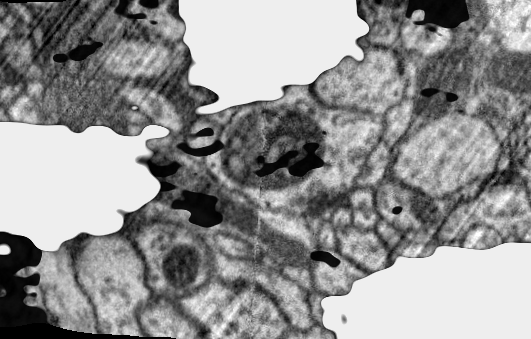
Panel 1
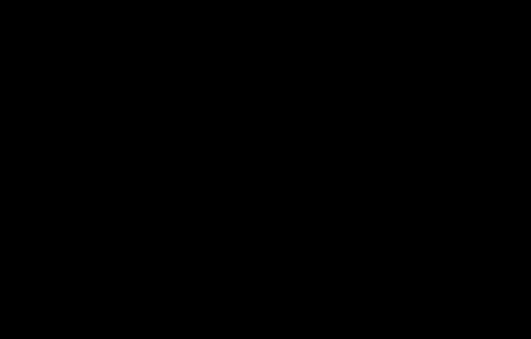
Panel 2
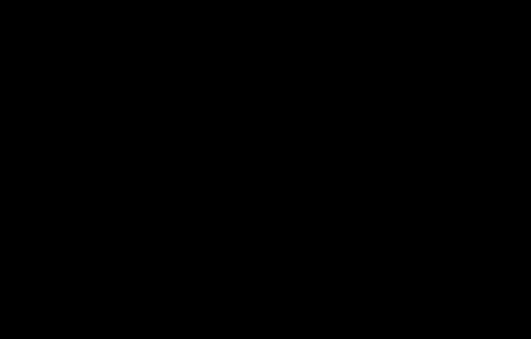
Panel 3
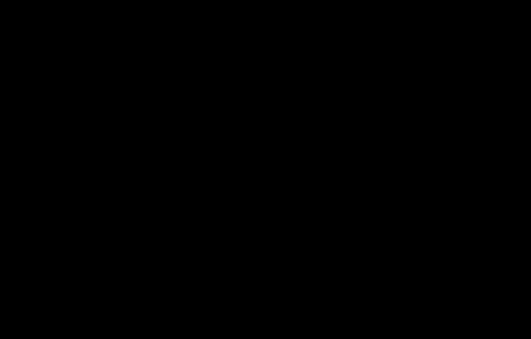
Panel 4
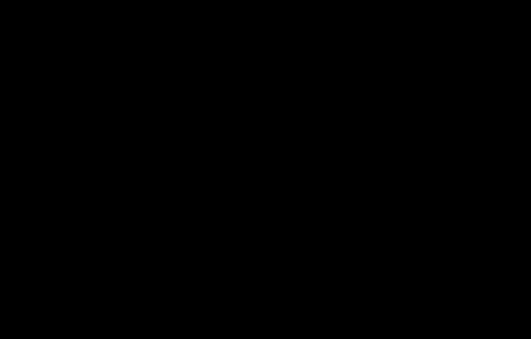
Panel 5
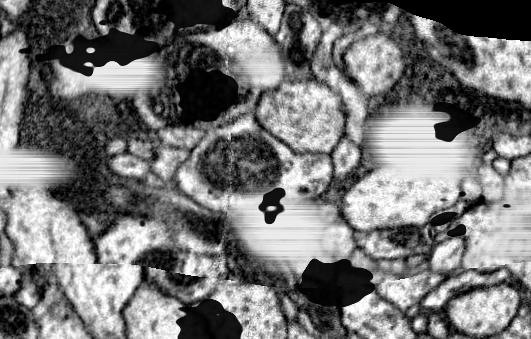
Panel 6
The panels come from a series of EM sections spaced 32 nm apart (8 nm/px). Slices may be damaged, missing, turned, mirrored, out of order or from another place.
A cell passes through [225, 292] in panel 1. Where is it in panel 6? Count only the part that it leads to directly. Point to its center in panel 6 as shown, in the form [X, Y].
[248, 324]

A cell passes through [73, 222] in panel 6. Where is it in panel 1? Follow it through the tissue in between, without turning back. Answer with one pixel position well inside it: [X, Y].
[113, 275]

